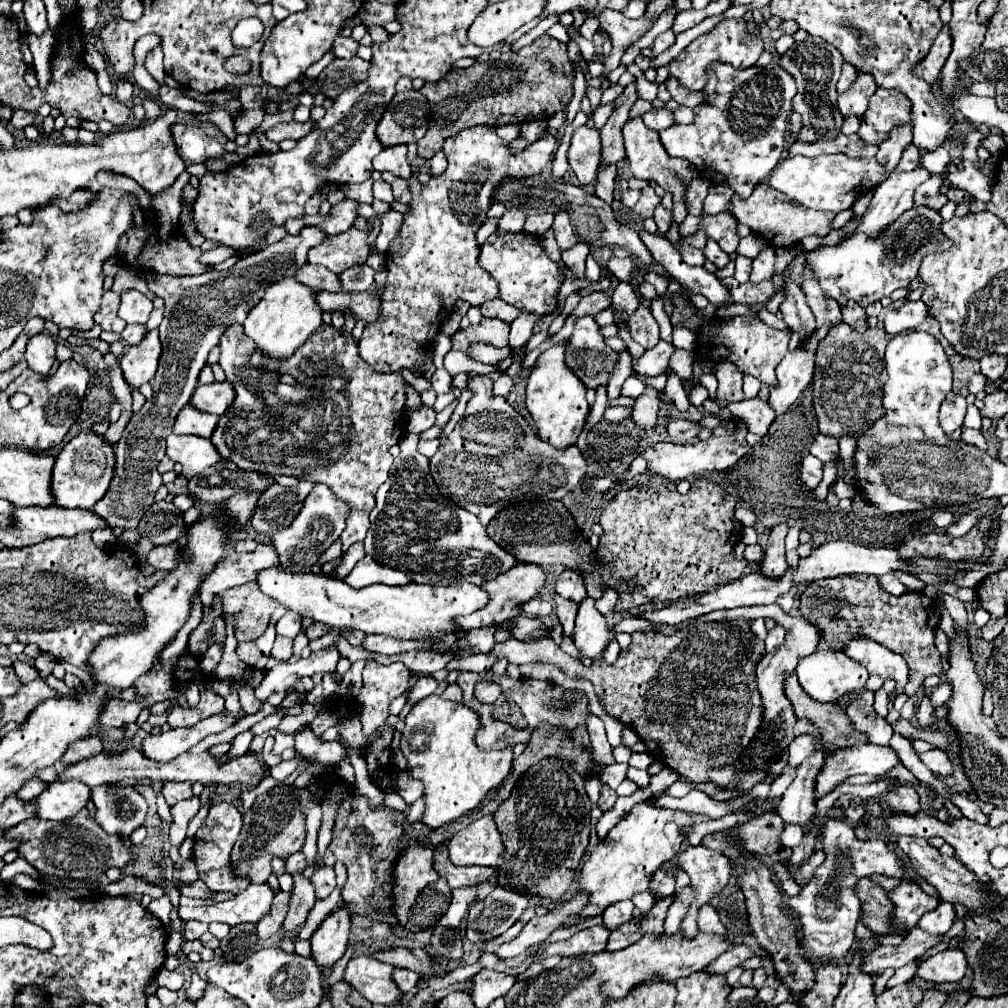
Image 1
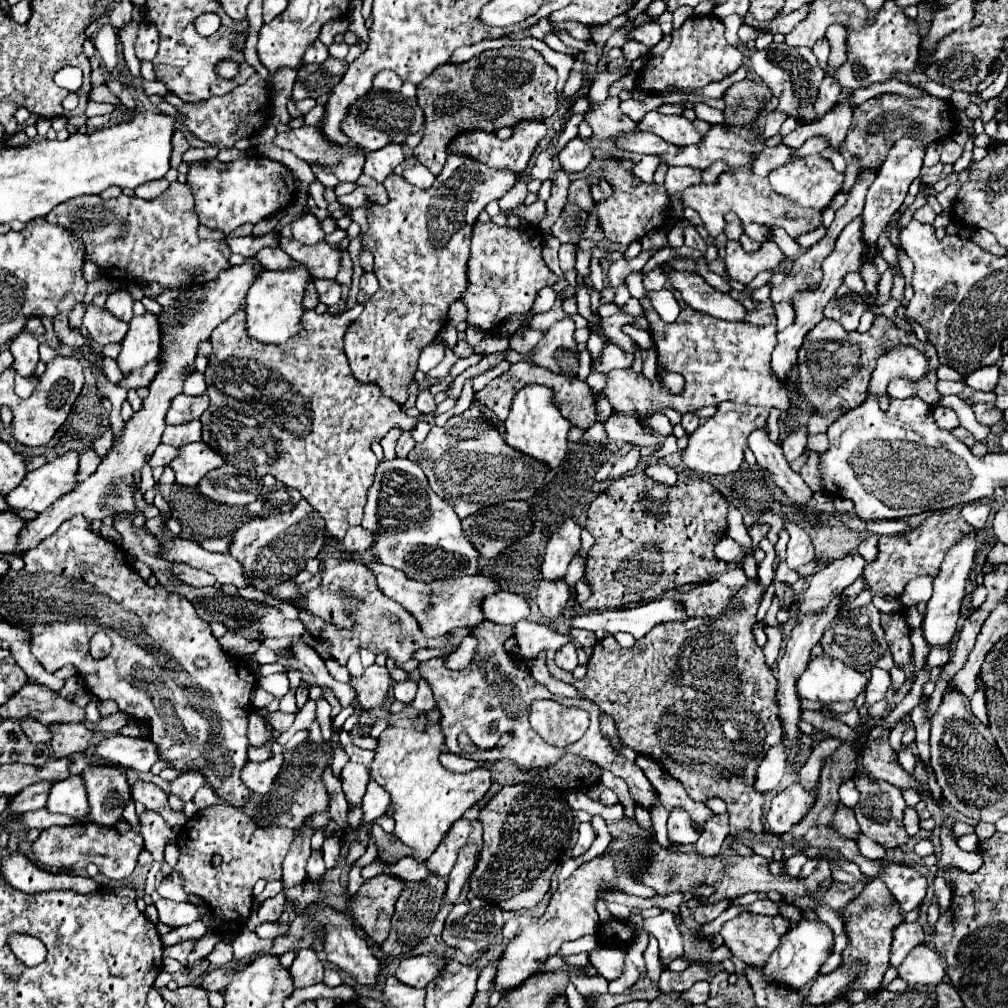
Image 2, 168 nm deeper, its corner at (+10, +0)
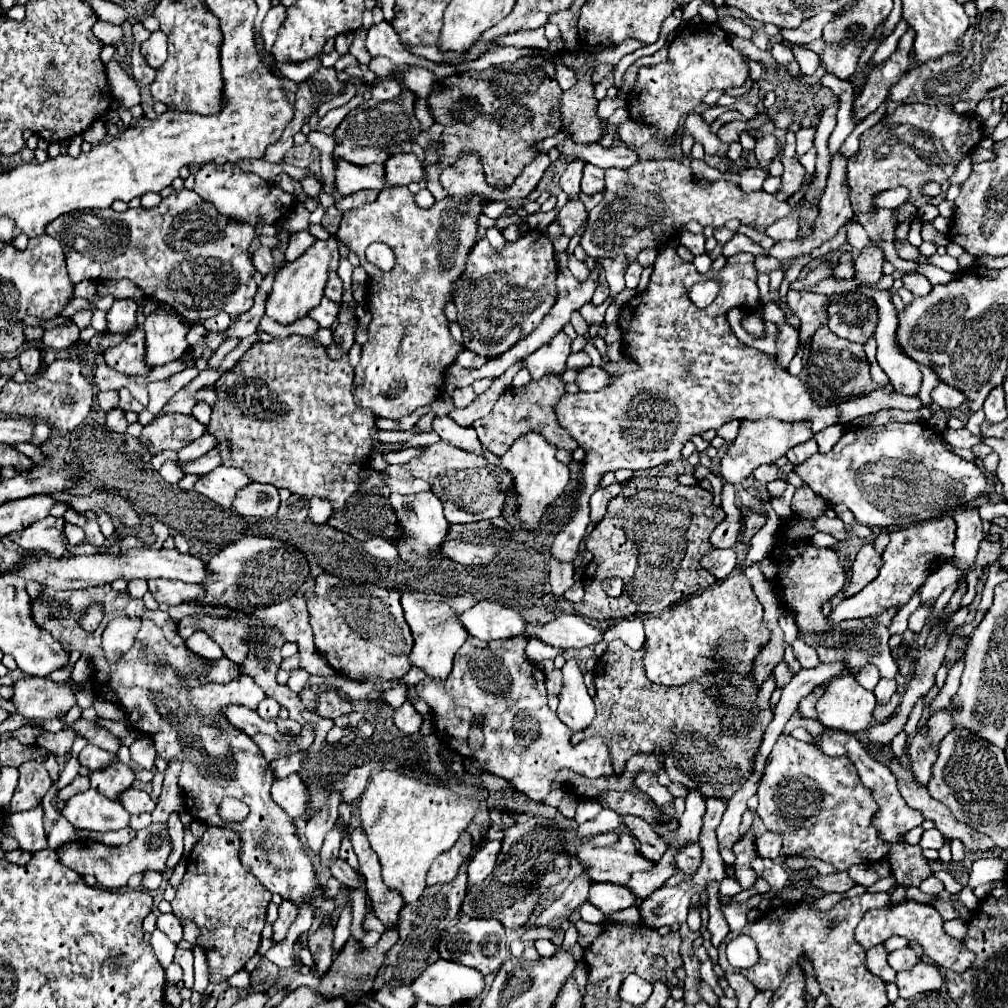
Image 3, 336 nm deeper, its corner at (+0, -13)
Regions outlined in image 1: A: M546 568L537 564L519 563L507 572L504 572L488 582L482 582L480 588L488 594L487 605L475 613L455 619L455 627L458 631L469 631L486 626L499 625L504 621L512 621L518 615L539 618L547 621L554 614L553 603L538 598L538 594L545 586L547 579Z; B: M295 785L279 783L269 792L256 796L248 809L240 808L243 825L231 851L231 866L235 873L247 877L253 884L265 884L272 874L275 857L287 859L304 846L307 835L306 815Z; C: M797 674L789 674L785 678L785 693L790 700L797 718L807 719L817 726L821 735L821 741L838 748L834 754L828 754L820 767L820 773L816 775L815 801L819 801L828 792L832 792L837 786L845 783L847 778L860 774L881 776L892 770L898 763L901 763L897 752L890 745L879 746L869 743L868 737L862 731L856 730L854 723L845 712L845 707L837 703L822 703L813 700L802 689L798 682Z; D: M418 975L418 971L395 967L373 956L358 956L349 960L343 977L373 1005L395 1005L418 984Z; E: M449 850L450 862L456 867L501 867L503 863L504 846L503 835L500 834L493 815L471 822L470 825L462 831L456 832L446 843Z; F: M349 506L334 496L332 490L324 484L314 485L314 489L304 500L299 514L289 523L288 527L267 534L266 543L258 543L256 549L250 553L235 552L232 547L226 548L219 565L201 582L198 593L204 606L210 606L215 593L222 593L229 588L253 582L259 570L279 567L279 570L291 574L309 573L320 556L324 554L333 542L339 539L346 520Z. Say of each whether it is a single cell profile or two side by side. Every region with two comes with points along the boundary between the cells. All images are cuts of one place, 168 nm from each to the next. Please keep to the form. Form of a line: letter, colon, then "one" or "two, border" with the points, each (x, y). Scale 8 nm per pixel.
A: two, border (536, 597), (530, 597), (518, 607), (521, 614)
B: one
C: two, border (868, 743), (853, 746), (838, 749)
D: two, border (395, 967), (391, 974), (392, 981), (400, 990), (405, 992)
E: one
F: two, border (266, 542), (270, 544), (278, 557), (279, 566)

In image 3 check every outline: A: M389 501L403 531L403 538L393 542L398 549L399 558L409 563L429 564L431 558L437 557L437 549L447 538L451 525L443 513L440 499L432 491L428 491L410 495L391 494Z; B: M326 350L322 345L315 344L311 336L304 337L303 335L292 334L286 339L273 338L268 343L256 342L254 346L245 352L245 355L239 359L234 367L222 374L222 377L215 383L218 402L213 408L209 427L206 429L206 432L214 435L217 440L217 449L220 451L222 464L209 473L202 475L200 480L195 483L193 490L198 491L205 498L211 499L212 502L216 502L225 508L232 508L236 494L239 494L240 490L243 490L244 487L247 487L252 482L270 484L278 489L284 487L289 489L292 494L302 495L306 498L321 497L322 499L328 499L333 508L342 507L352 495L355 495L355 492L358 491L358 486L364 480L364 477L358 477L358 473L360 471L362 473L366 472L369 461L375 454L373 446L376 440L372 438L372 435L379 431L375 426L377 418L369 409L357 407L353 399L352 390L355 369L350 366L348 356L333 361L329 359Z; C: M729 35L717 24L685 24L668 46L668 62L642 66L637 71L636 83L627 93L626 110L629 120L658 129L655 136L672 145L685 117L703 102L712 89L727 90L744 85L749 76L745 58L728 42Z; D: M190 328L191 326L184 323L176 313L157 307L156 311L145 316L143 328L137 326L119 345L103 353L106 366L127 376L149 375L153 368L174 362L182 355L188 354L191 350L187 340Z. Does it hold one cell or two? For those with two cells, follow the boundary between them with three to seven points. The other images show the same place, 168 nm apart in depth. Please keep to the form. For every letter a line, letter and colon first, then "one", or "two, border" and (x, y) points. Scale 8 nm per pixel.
A: one
B: two, border (220, 464), (239, 468), (252, 481)
C: one
D: two, border (143, 328), (144, 358), (153, 367)

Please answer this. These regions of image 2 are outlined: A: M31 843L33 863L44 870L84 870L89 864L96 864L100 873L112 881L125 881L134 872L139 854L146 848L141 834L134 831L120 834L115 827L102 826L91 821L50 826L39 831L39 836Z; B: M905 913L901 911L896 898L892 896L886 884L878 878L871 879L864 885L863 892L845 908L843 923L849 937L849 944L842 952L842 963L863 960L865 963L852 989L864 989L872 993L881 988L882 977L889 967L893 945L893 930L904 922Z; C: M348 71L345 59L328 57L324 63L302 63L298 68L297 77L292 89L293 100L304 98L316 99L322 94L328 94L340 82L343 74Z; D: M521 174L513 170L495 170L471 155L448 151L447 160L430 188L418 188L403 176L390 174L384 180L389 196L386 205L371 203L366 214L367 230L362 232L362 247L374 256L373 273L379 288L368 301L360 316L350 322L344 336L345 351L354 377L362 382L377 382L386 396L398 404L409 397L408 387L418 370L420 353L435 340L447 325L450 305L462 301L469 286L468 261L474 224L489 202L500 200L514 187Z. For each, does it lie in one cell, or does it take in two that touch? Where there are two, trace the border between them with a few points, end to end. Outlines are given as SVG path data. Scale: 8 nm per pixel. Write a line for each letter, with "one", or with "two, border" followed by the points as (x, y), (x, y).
A: one
B: one
C: one
D: one

